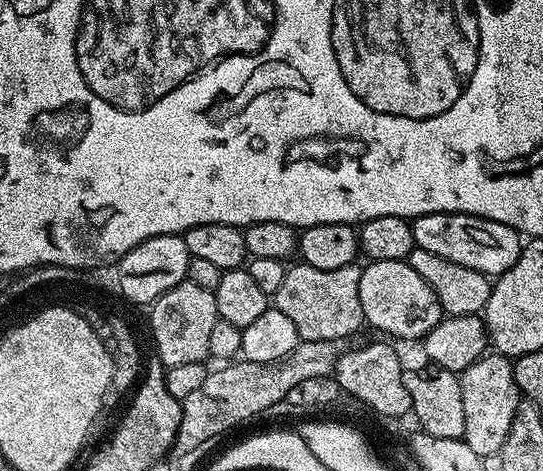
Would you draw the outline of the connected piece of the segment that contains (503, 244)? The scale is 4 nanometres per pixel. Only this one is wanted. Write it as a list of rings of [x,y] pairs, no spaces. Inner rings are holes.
[[[434,212],[421,214],[411,220],[413,242],[421,250],[430,250],[440,258],[449,258],[457,266],[469,266],[481,274],[497,278],[513,262],[517,262],[521,251],[521,236],[515,229],[501,222],[486,220],[480,216],[470,216],[464,212]]]

